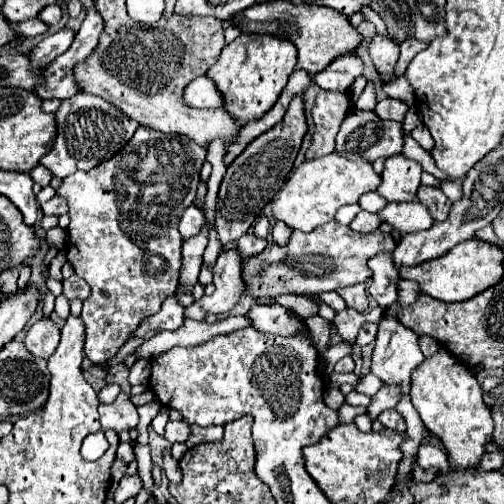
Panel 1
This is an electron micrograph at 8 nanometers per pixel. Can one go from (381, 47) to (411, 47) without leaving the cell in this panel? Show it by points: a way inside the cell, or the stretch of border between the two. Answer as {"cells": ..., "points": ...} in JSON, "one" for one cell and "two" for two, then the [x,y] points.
{"cells":"two","points":[[396,77],[395,67],[398,63],[399,58],[399,43]]}

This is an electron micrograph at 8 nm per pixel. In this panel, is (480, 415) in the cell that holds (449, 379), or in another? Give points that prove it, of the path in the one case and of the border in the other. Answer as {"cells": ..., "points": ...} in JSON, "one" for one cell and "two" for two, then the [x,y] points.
{"cells":"one","points":[[458,392]]}

